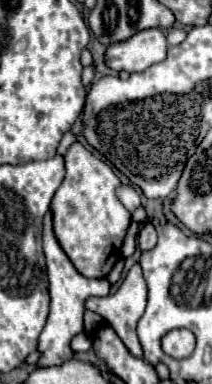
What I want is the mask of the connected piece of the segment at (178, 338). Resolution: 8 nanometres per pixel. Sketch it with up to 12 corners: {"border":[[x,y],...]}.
{"border":[[171,330],[163,336],[163,352],[187,358],[195,348],[189,330]]}

